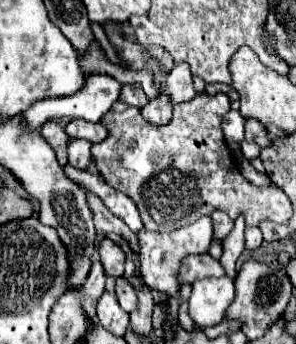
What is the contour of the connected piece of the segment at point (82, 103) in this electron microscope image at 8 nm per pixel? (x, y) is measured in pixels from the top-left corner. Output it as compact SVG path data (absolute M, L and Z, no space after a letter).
M88 75L86 85L76 95L38 101L24 113L24 119L30 123L30 129L40 129L44 125L44 121L48 121L52 117L70 117L70 119L82 117L86 121L100 121L108 113L108 109L114 105L114 101L118 101L120 91L122 91L122 83L118 83L114 77L110 77L110 75Z

